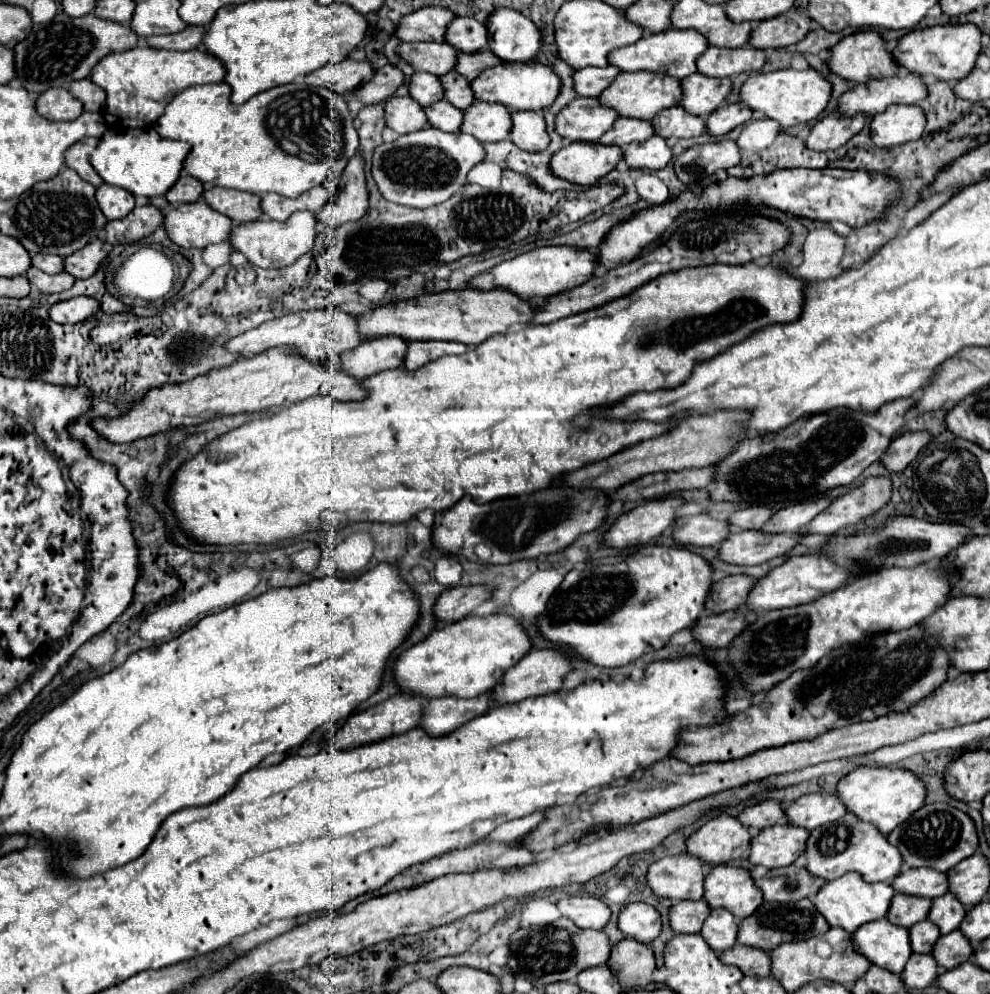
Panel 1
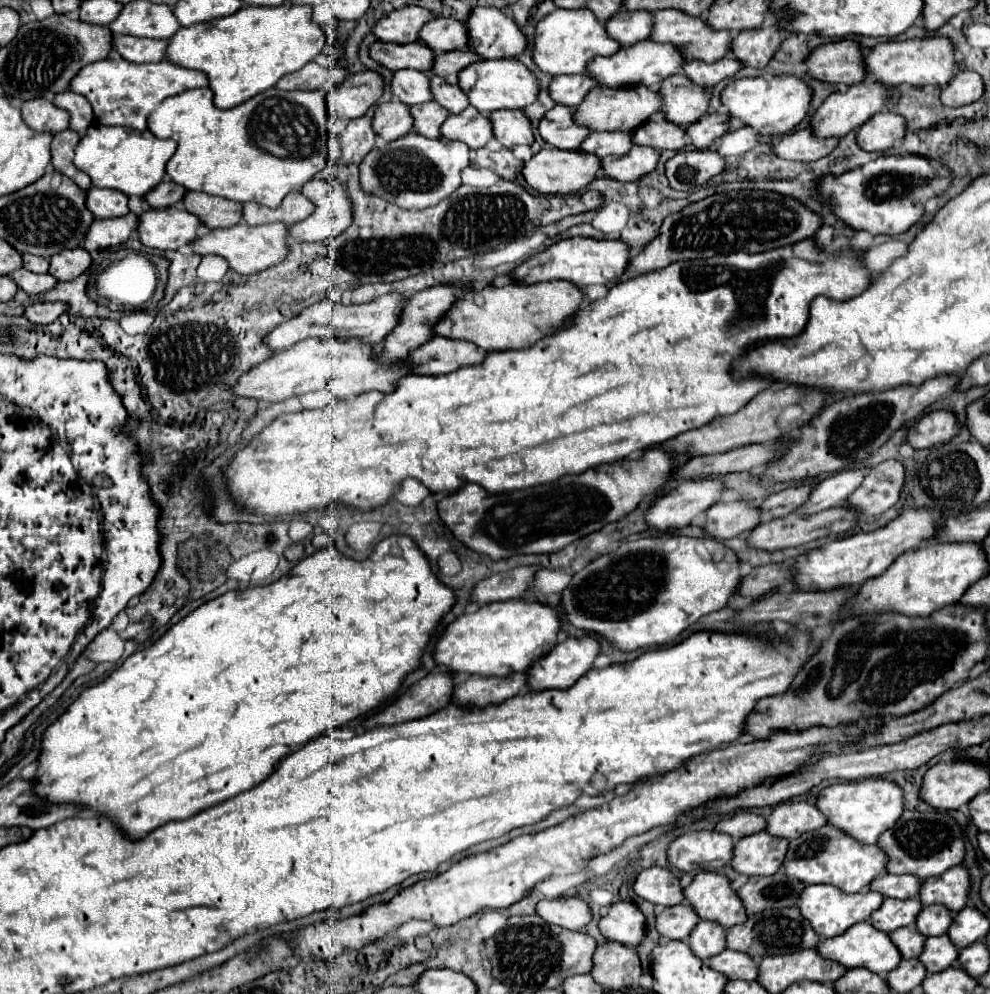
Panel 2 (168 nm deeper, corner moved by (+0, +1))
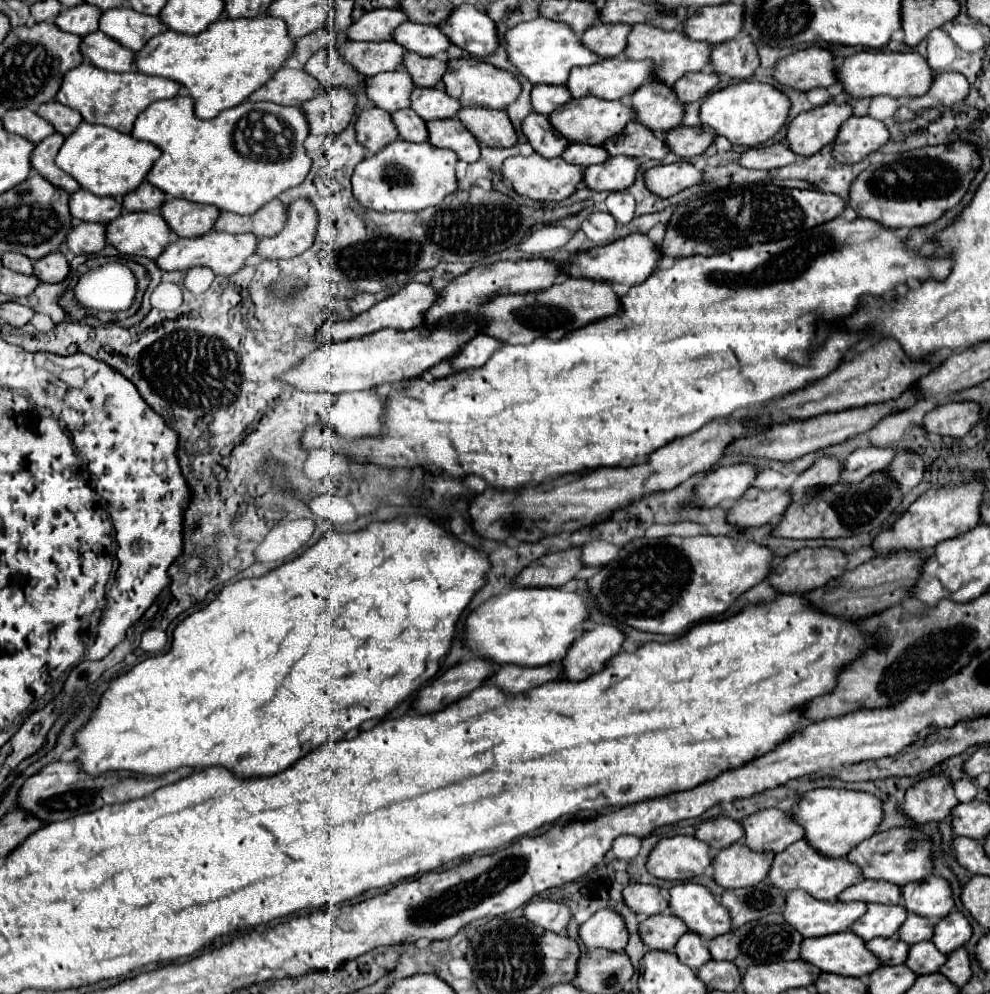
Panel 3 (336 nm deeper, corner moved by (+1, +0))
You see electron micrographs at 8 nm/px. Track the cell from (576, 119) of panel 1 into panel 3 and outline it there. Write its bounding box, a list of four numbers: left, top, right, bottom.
[523,113,569,159]

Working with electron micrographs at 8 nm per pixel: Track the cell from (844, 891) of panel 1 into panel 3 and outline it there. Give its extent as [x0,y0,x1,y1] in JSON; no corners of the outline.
[785,891,867,937]

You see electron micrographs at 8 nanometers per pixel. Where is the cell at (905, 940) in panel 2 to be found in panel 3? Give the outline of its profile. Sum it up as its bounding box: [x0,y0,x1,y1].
[867,937,909,965]

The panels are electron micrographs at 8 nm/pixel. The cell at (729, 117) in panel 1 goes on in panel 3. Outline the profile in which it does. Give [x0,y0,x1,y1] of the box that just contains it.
[663,127,715,159]

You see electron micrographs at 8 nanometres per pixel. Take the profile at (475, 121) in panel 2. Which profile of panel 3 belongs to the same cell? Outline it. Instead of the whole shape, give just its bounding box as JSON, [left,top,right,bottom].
[429,117,479,163]

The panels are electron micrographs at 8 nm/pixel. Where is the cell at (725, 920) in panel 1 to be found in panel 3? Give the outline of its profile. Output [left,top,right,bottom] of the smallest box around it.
[675,931,713,971]

